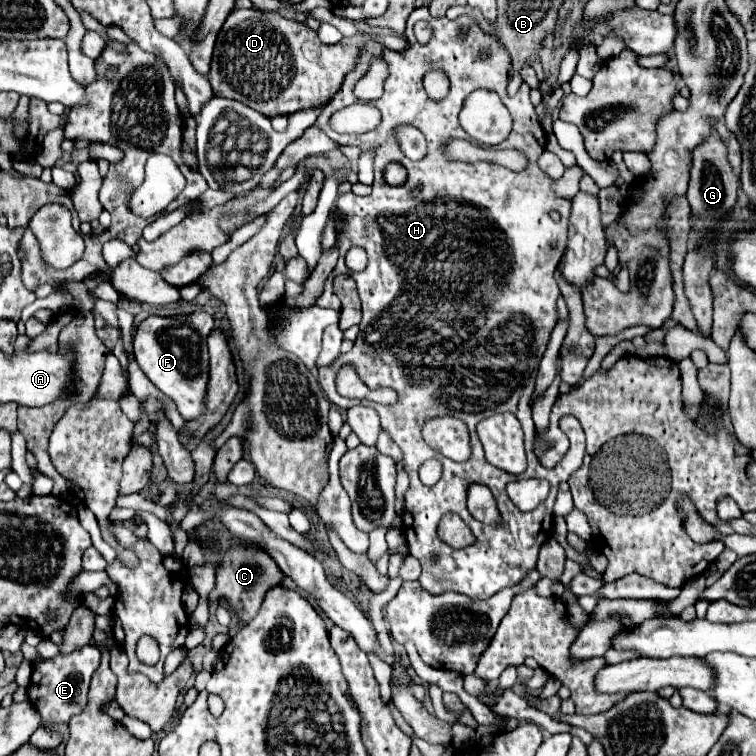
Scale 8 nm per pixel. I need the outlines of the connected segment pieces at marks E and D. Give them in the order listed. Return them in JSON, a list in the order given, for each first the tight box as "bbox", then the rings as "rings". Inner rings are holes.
[{"bbox":[27,644,101,726],"rings":[[[87,644],[83,648],[77,648],[75,652],[57,654],[55,658],[43,660],[37,656],[35,646],[29,646],[29,648],[35,650],[33,658],[27,658],[31,664],[31,682],[27,686],[29,702],[35,706],[37,714],[41,716],[43,726],[69,722],[87,706],[87,692],[89,692],[91,676],[101,662],[101,650],[95,644]]]},{"bbox":[209,8,371,118],"rings":[[[235,8],[227,22],[221,28],[221,34],[215,42],[215,52],[211,60],[209,80],[215,88],[217,96],[239,100],[253,110],[273,118],[279,114],[291,114],[297,110],[315,108],[315,104],[323,104],[327,96],[335,96],[339,90],[339,84],[343,82],[343,76],[353,68],[357,52],[363,48],[365,42],[369,42],[371,34],[355,34],[355,38],[343,38],[341,42],[327,46],[317,38],[317,32],[311,32],[307,24],[287,20],[277,12],[263,12],[257,8],[251,10],[239,10]]]}]

